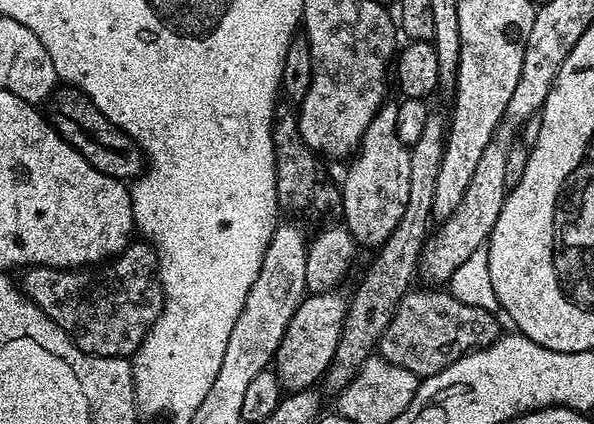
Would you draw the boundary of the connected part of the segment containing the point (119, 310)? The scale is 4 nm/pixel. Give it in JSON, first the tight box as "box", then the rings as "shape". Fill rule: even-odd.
{"box":[21,242,162,357],"shape":[[[131,242],[123,252],[113,257],[112,262],[101,266],[87,266],[77,270],[72,268],[27,268],[21,273],[21,291],[29,296],[30,301],[60,330],[64,330],[74,341],[76,347],[93,356],[133,357],[144,342],[148,330],[162,312],[162,281],[156,275],[158,256],[146,242]]]}

